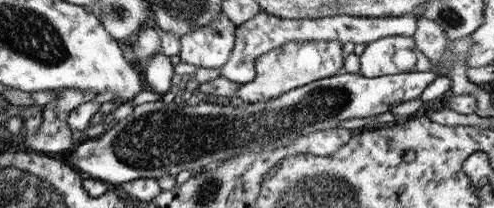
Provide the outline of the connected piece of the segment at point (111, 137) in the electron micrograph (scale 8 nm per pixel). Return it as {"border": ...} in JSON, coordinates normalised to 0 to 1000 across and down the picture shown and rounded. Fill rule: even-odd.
{"border":[[[836,341],[806,356],[769,361],[745,375],[725,351],[684,351],[630,399],[595,418],[559,471],[524,481],[486,510],[423,500],[405,490],[379,514],[358,514],[350,495],[326,495],[326,481],[275,505],[265,543],[231,601],[221,601],[206,644],[184,659],[158,692],[136,740],[136,784],[154,822],[176,832],[180,856],[198,861],[215,885],[239,885],[273,861],[316,861],[326,841],[356,841],[362,822],[395,822],[407,803],[443,803],[449,774],[518,726],[549,726],[577,707],[611,649],[682,615],[688,582],[715,563],[753,563],[789,534],[791,514],[816,486],[846,471],[868,389],[887,365],[881,341]]]}

